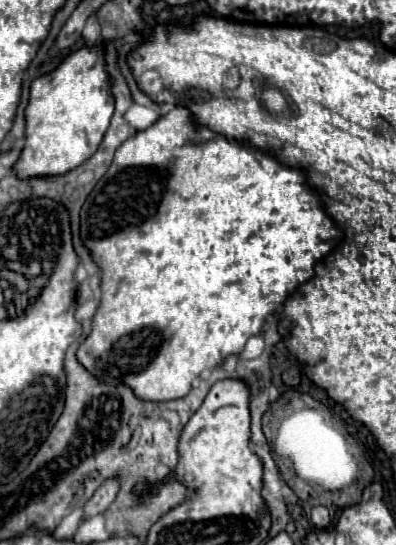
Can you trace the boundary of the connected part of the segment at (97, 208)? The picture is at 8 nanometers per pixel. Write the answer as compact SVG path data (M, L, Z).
M183 106L171 108L163 114L153 126L143 132L137 132L125 140L113 158L107 174L97 182L95 190L87 196L81 208L81 226L79 236L89 250L95 264L101 268L101 304L93 316L91 334L77 348L77 362L97 380L109 382L111 376L129 386L139 400L145 402L165 402L187 396L193 380L205 368L217 368L225 362L227 356L241 354L245 342L261 332L265 318L279 310L285 298L313 276L313 266L333 250L341 240L341 230L325 214L319 196L305 186L305 176L297 168L283 168L273 156L251 148L241 146L239 142L223 140L221 134L211 132L209 128L197 128L191 122L191 114Z

